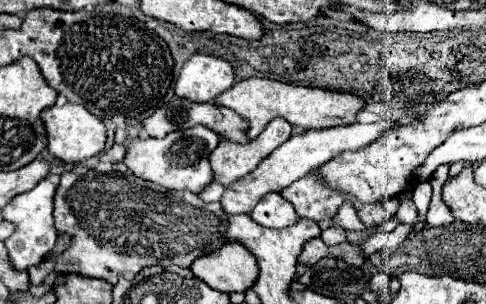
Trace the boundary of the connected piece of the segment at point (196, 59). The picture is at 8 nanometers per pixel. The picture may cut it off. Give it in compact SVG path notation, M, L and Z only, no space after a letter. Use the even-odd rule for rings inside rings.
M194 54L184 64L174 92L180 98L202 104L218 98L232 84L234 72L230 62L208 54Z

